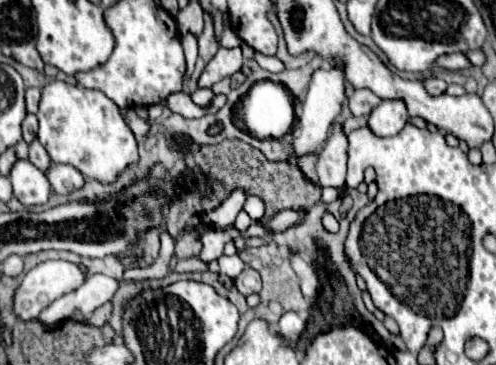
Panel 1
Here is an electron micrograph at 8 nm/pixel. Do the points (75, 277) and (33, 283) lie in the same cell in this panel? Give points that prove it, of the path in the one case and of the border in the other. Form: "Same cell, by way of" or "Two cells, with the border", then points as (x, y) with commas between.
Same cell, by way of (54, 283)

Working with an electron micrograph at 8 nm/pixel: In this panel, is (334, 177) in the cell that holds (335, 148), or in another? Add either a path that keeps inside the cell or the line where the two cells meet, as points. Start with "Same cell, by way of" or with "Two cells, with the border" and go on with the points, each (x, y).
Same cell, by way of (334, 163)

